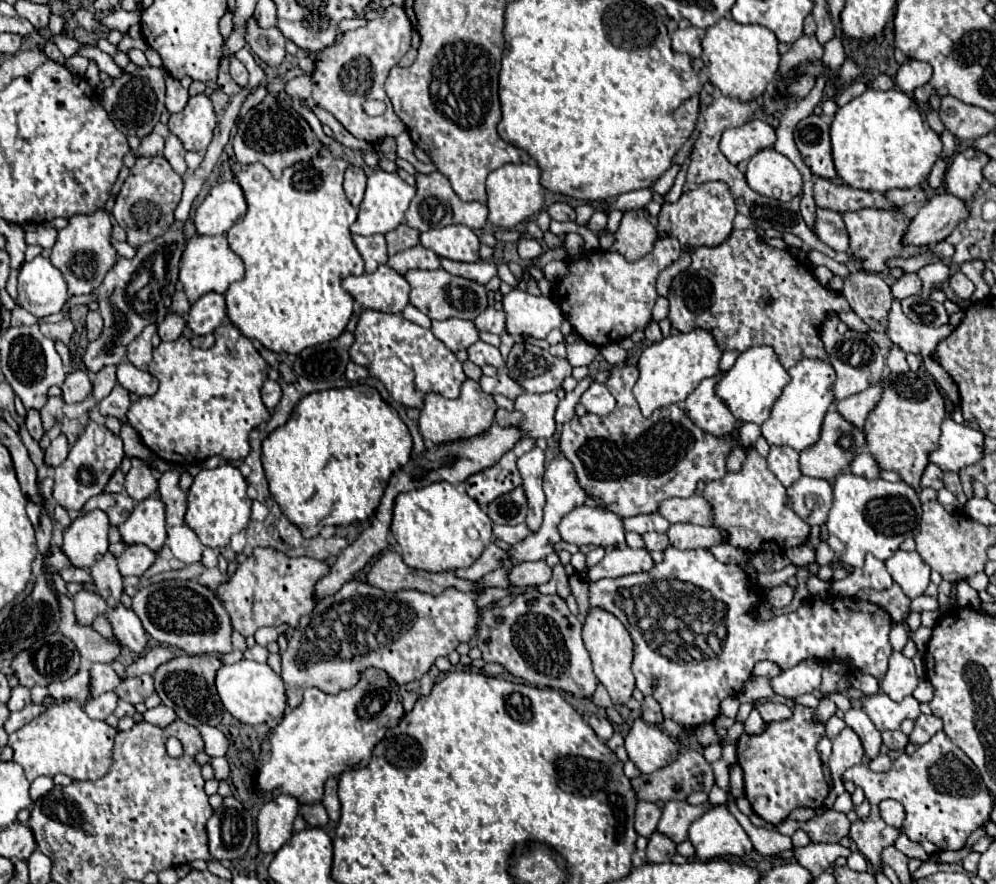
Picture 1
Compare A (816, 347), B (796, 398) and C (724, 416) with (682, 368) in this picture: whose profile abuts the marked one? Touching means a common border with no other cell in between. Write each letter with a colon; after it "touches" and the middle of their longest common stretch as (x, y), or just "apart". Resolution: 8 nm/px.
A: touches (706, 331)
B: apart
C: touches (698, 385)

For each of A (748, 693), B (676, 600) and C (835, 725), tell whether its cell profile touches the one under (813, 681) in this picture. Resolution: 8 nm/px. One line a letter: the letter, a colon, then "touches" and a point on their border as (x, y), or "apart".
A: touches (771, 686)
B: touches (803, 661)
C: apart

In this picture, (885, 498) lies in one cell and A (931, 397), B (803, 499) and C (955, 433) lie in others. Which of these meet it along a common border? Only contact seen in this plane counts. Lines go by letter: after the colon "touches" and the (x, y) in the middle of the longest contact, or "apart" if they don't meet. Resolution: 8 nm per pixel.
A: touches (909, 485)
B: touches (832, 502)
C: apart

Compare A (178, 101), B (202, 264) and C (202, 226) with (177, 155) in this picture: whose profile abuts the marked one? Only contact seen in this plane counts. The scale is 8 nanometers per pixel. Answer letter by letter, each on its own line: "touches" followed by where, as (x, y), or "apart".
A: apart
B: apart
C: apart

